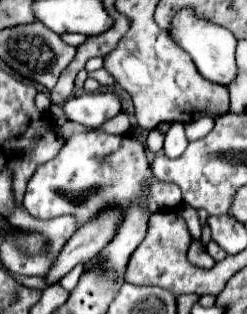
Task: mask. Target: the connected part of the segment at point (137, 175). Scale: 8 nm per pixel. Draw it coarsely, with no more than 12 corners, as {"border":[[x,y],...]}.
{"border":[[72,136],[36,168],[36,218],[126,208],[152,180],[152,214],[182,204],[134,136]]}

